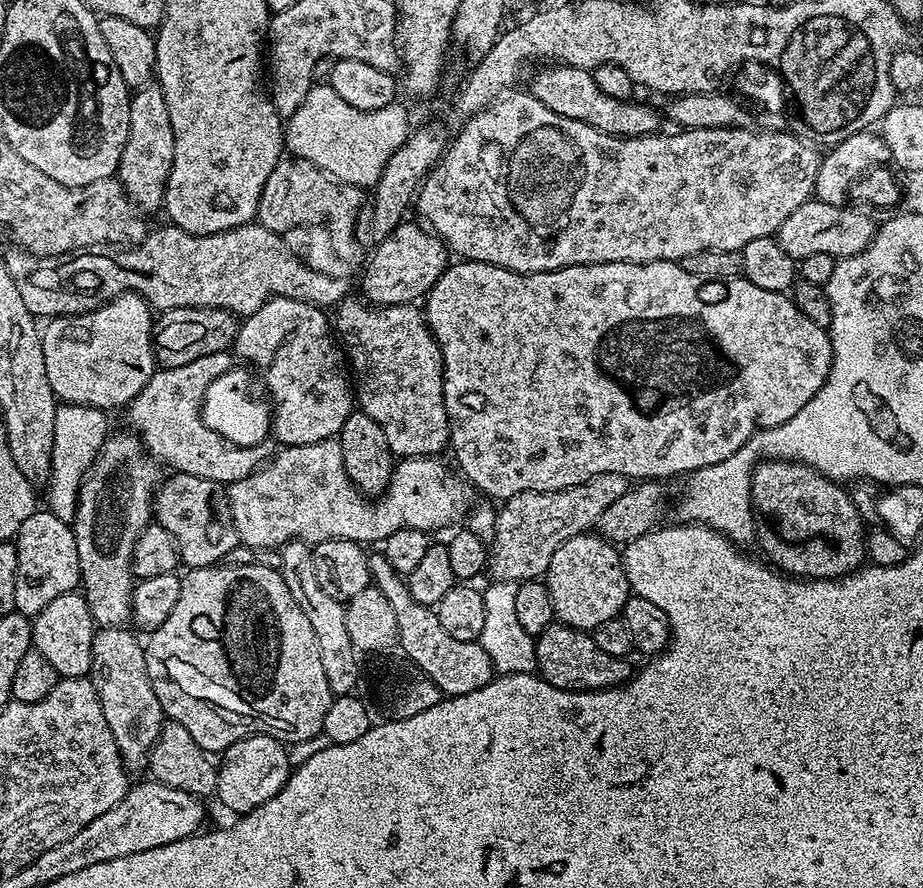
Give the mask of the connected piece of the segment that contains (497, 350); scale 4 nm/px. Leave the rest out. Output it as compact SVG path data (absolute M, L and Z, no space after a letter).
M461 259L459 262L449 263L448 269L434 282L434 286L428 291L422 304L425 320L428 321L428 329L436 335L438 346L442 350L444 362L444 401L446 402L446 414L448 415L448 439L450 452L456 455L460 463L459 471L463 477L475 488L493 496L496 502L503 502L514 498L514 494L523 492L549 492L550 490L566 490L570 486L578 486L598 474L622 474L632 482L664 482L667 476L680 476L691 474L706 466L714 466L722 462L722 458L730 458L730 454L737 452L744 443L762 428L773 428L798 414L818 390L828 381L828 375L832 369L832 340L828 337L827 328L818 326L802 310L798 310L791 295L774 290L762 290L762 286L754 286L754 282L737 278L735 280L706 280L698 279L694 274L687 272L681 264L675 260L659 260L658 262L646 262L645 264L631 264L630 262L606 262L605 264L583 264L582 266L570 266L559 268L553 272L511 272L505 268L499 268L486 262Z

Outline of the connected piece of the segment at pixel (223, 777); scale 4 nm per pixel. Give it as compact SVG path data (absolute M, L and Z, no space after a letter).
M247 736L234 742L219 757L216 769L215 799L220 799L232 814L243 814L270 802L288 781L288 750L272 736Z

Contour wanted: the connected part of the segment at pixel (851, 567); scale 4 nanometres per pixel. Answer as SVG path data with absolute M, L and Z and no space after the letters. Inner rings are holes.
M765 460L756 465L752 474L752 510L756 522L755 543L760 543L760 548L765 552L767 563L775 566L781 573L791 574L796 578L807 578L810 580L827 580L837 576L848 576L861 567L866 560L866 525L864 520L854 510L854 502L847 487L841 486L837 481L831 480L830 477L824 476L815 468L808 468L805 464L795 462L785 462L783 460Z

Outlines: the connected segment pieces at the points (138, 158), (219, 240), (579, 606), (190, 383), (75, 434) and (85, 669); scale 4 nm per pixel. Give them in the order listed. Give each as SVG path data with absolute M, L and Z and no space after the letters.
M149 82L131 93L130 130L126 138L126 146L122 146L122 158L118 169L120 185L131 200L132 205L141 213L161 211L164 208L164 191L170 178L170 170L174 162L174 130L170 126L170 110L166 110L166 98L162 94L159 83Z
M260 223L243 224L209 236L167 227L153 227L148 237L133 248L108 246L103 250L81 250L61 260L35 260L23 250L12 250L6 256L8 269L20 285L26 310L37 318L80 316L125 292L135 292L156 310L217 308L237 318L254 314L254 310L275 296L294 298L328 310L349 295L347 279L315 272L293 251L283 235L271 232Z
M581 534L562 542L554 558L550 558L542 583L548 587L556 620L571 628L585 630L594 630L617 619L630 595L621 549L595 534Z
M227 351L206 354L206 358L197 358L186 366L160 368L152 373L150 382L146 382L144 389L127 405L131 431L140 437L145 453L153 460L161 465L169 464L177 473L206 478L221 486L246 478L260 467L259 447L236 447L203 422L201 404L207 387L220 376L222 366L233 363L231 360L234 360L233 353Z
M64 404L57 407L54 418L54 454L52 455L52 478L47 485L47 507L62 522L72 524L76 519L76 503L84 477L92 471L92 465L100 457L104 441L110 435L108 420L103 411L82 404Z
M79 591L67 592L54 598L46 610L37 616L31 617L32 622L32 648L50 666L54 666L57 677L70 676L87 677L92 670L92 643L98 628L90 614L90 606L86 598Z

